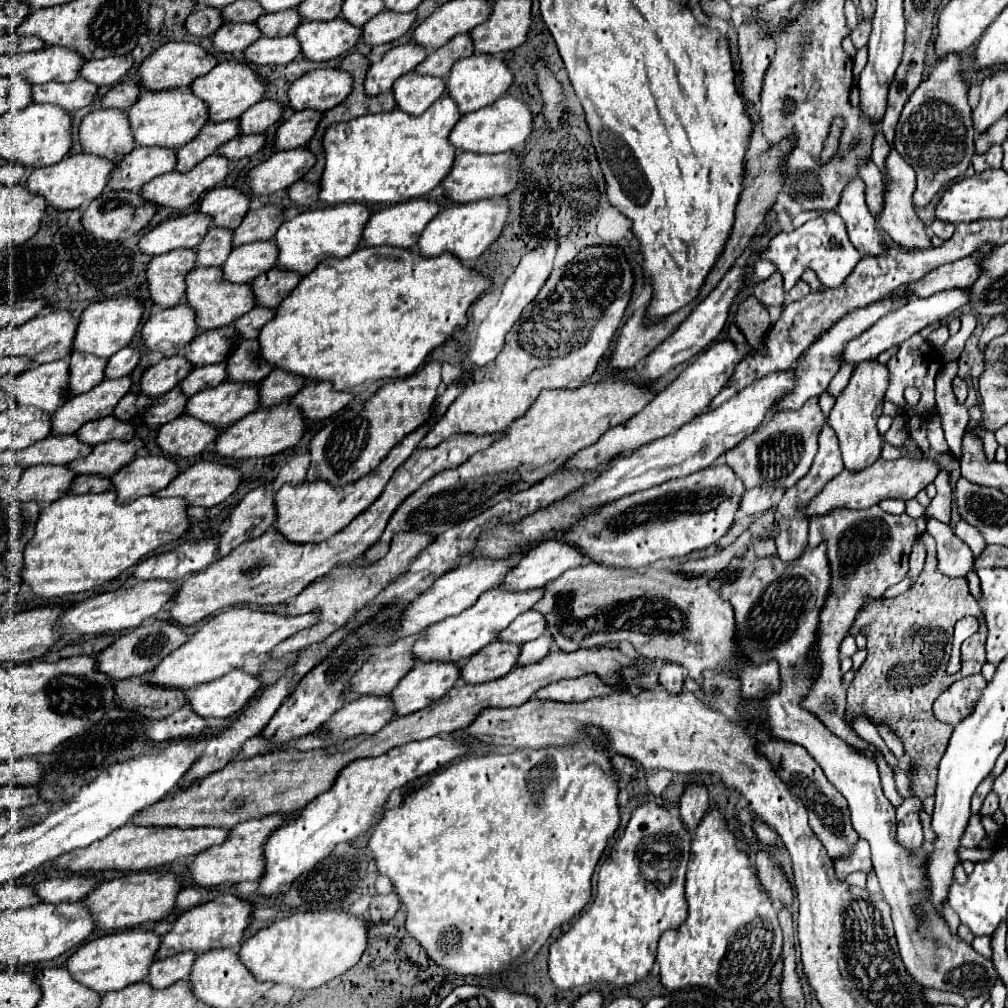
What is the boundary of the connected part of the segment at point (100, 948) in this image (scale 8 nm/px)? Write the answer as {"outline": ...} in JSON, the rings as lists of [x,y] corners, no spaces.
{"outline":[[[129,929],[121,933],[103,935],[79,945],[79,949],[67,959],[67,971],[77,983],[99,995],[109,991],[119,991],[131,983],[145,979],[149,963],[153,961],[153,955],[159,947],[159,941],[161,939],[157,933],[143,929]]]}

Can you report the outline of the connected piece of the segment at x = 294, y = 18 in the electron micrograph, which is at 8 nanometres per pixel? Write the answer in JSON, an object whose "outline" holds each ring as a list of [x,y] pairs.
{"outline":[[[297,9],[267,13],[255,21],[255,25],[263,37],[287,37],[295,31],[295,27],[299,23],[301,23],[301,17],[297,15]]]}

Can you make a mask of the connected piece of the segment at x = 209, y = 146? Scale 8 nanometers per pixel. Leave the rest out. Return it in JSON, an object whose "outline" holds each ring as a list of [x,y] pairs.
{"outline":[[[221,121],[221,123],[207,123],[199,135],[177,149],[177,167],[175,171],[183,173],[195,167],[201,159],[213,155],[217,147],[233,137],[239,135],[239,121]]]}

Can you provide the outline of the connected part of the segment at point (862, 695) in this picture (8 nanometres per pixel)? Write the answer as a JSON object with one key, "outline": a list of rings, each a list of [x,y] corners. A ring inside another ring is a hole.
{"outline":[[[925,535],[927,559],[917,583],[903,595],[893,599],[869,599],[857,613],[851,635],[859,633],[867,639],[867,659],[863,667],[855,673],[853,685],[847,689],[847,711],[851,717],[863,715],[871,723],[887,725],[903,743],[905,757],[909,761],[909,777],[913,795],[925,799],[935,793],[937,783],[937,763],[945,753],[945,743],[949,743],[953,727],[937,723],[931,705],[949,683],[957,677],[945,673],[945,663],[949,659],[949,649],[953,641],[953,627],[957,619],[973,615],[981,621],[981,629],[975,633],[969,647],[969,675],[979,673],[985,659],[985,639],[987,625],[983,613],[969,593],[967,585],[959,589],[959,579],[945,577],[937,569],[937,553],[933,537]],[[929,655],[937,655],[939,663],[933,667]]]}

